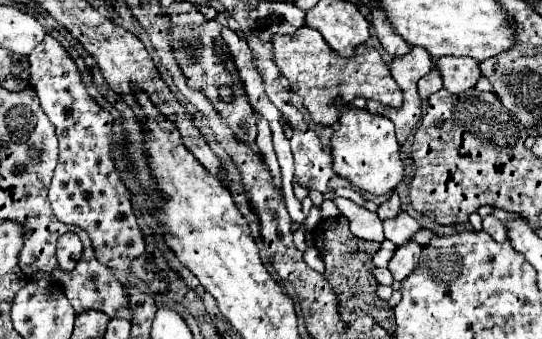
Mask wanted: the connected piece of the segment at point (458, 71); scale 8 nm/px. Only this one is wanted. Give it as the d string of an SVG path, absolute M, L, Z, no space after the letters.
M440 57L436 63L444 79L444 89L450 93L472 89L482 77L480 63L470 57Z

